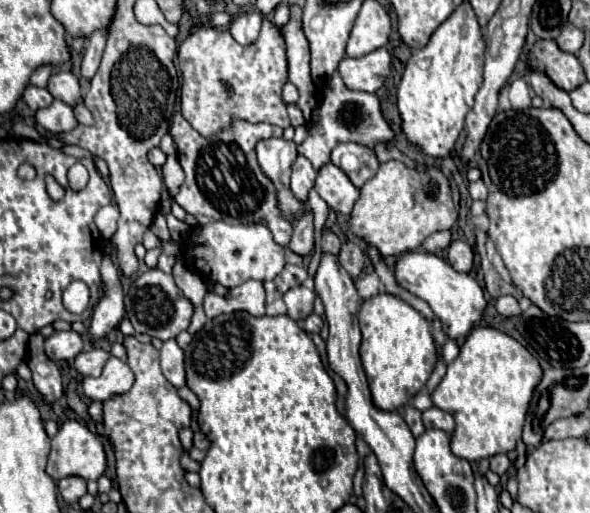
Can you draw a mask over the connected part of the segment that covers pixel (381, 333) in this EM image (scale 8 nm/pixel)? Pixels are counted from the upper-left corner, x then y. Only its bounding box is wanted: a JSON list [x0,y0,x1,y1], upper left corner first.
[357,293,437,411]

